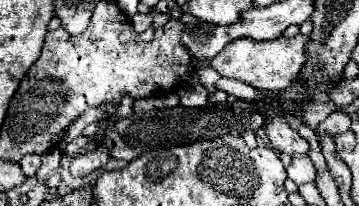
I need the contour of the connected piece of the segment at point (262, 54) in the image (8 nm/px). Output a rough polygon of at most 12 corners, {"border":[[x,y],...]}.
{"border":[[302,34],[238,38],[212,58],[222,76],[282,92],[304,68]]}

